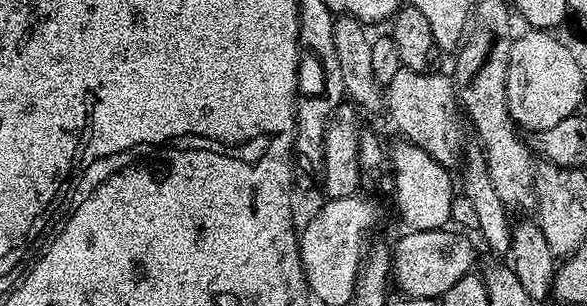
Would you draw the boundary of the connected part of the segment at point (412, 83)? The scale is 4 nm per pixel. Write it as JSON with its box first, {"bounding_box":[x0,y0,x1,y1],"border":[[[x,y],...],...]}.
{"bounding_box":[386,68,460,168],"border":[[[405,68],[386,83],[386,114],[392,117],[392,122],[401,130],[403,137],[418,148],[424,149],[441,165],[452,168],[456,162],[456,153],[460,146],[456,143],[456,110],[458,114],[458,99],[456,88],[451,77],[433,72],[412,71]]]}

